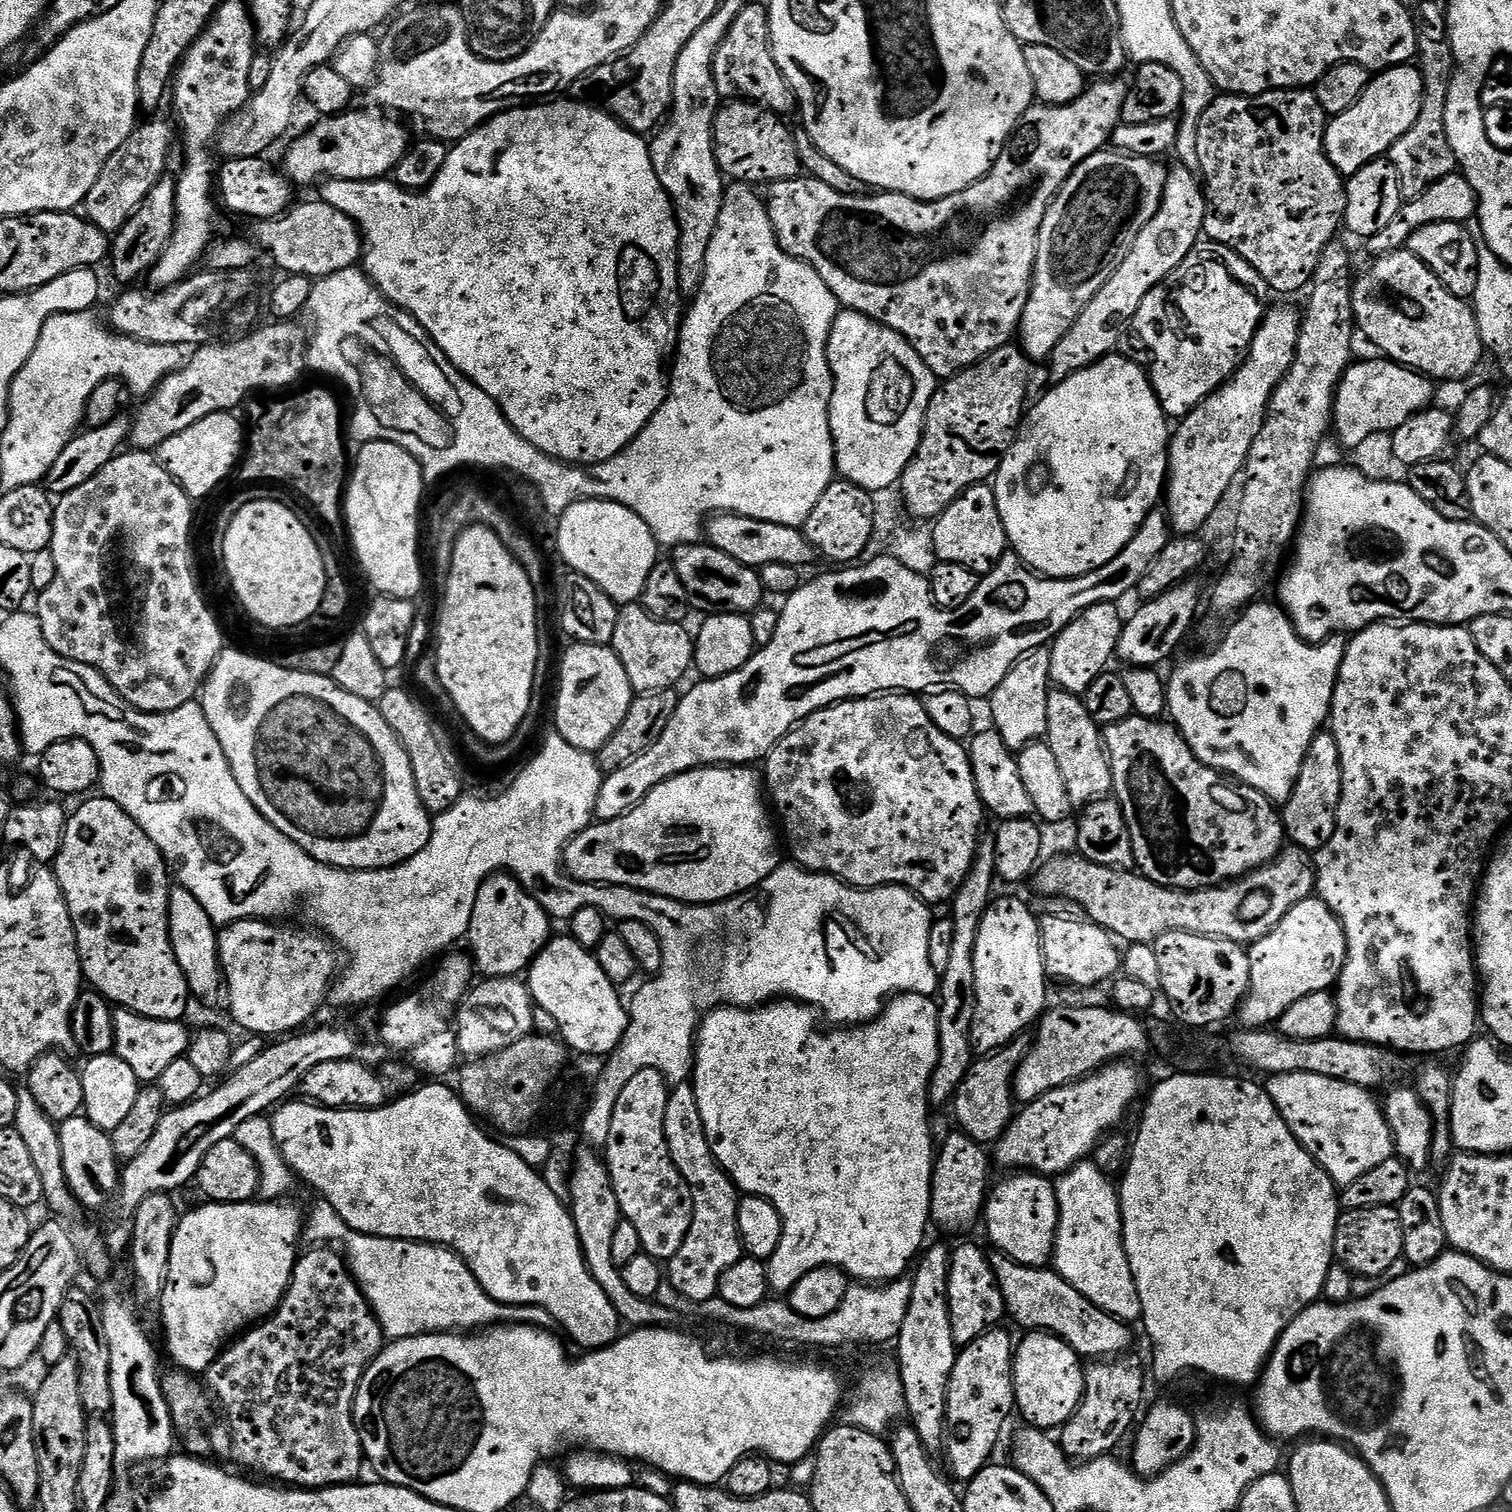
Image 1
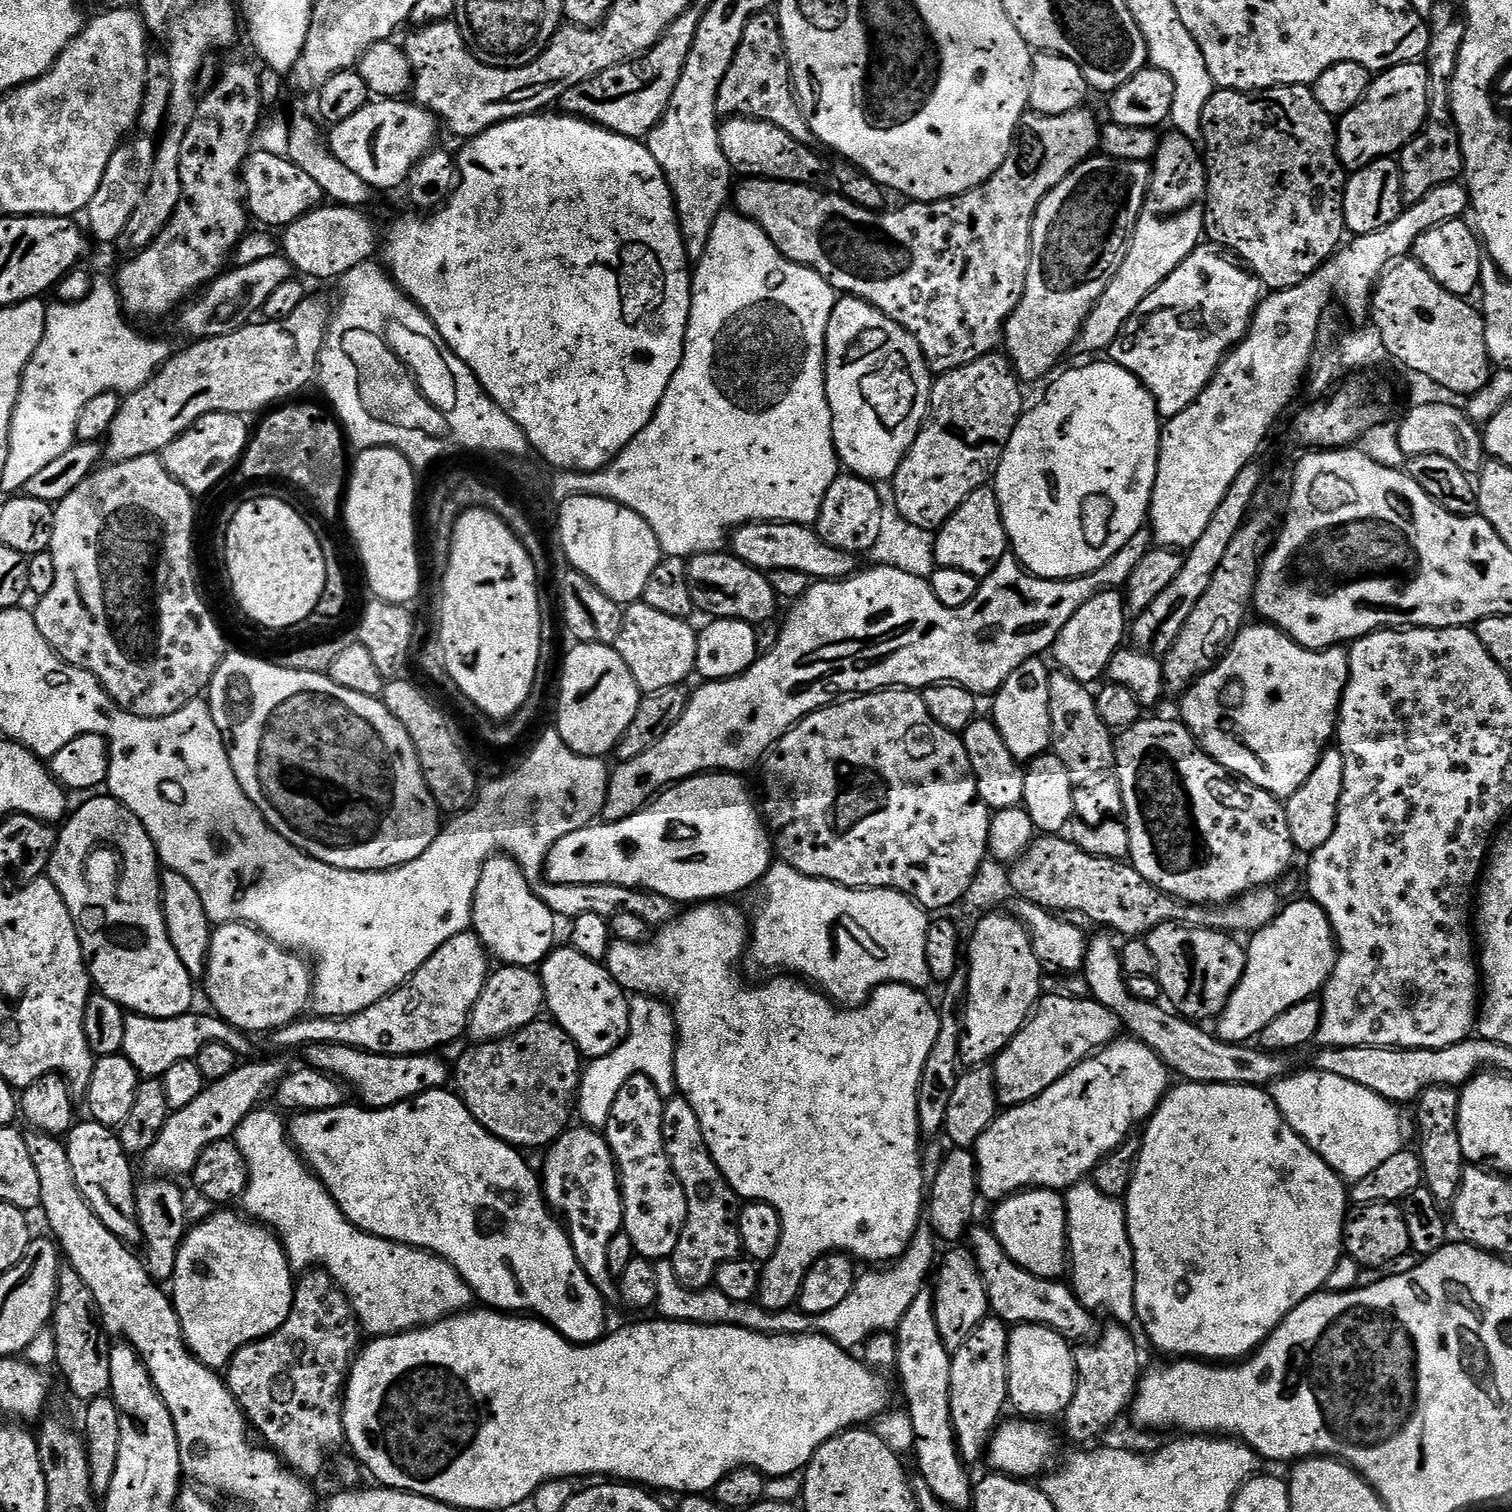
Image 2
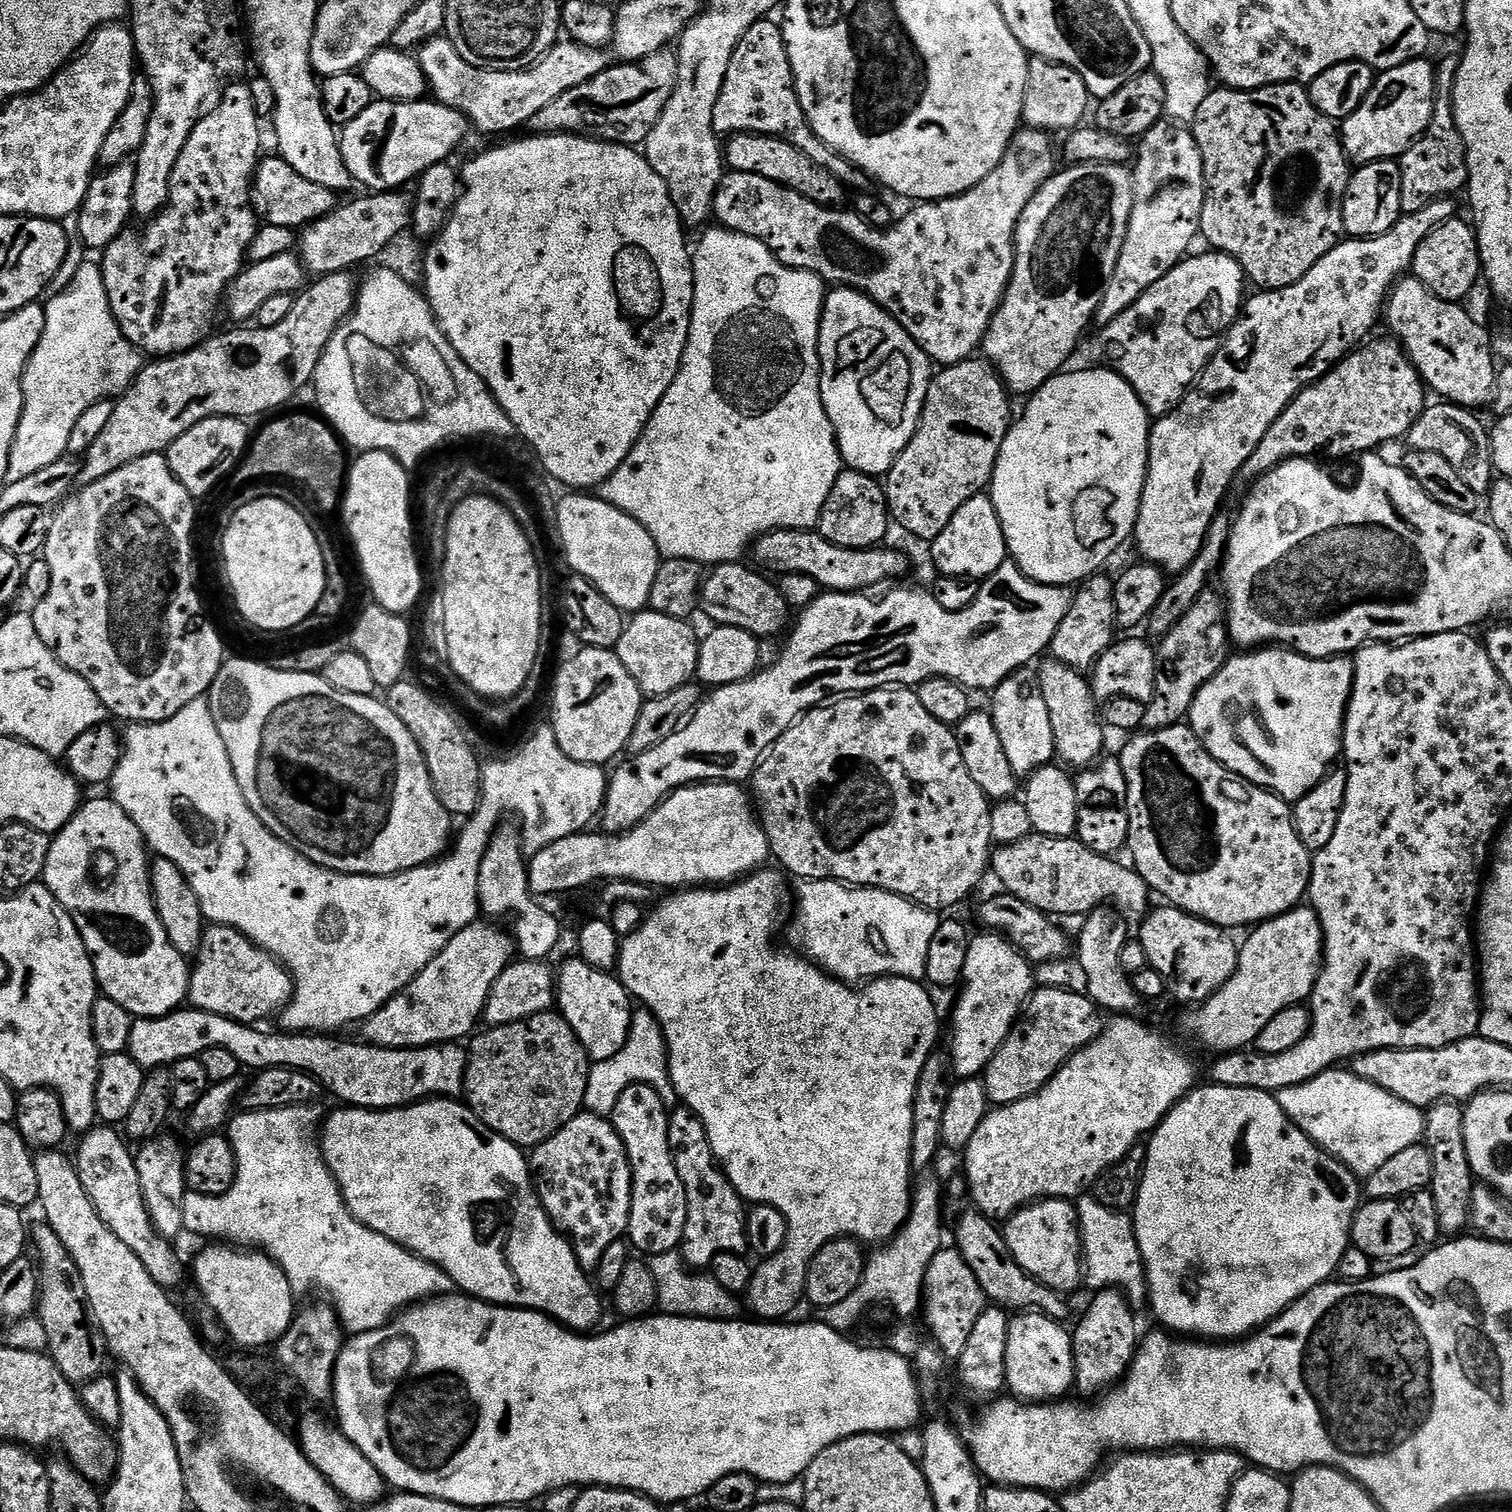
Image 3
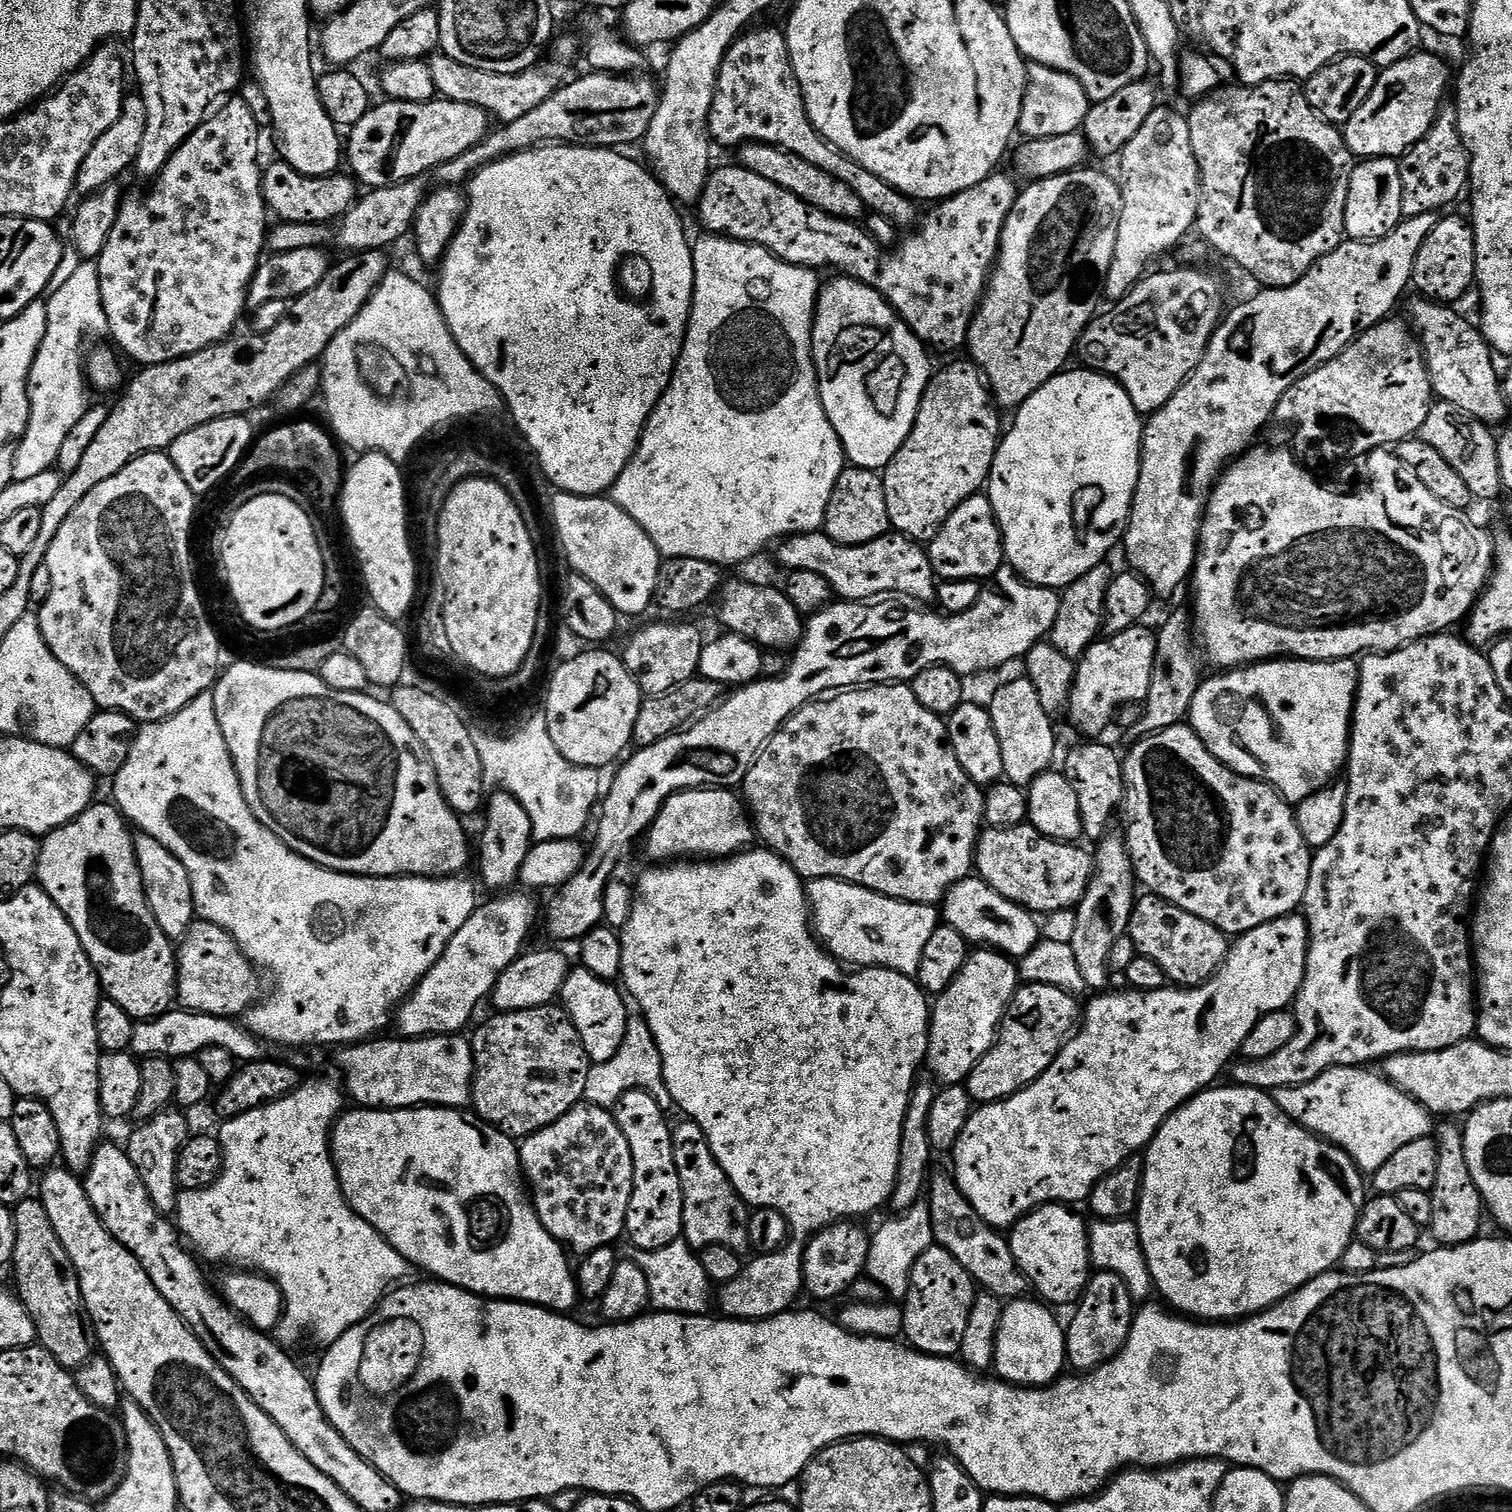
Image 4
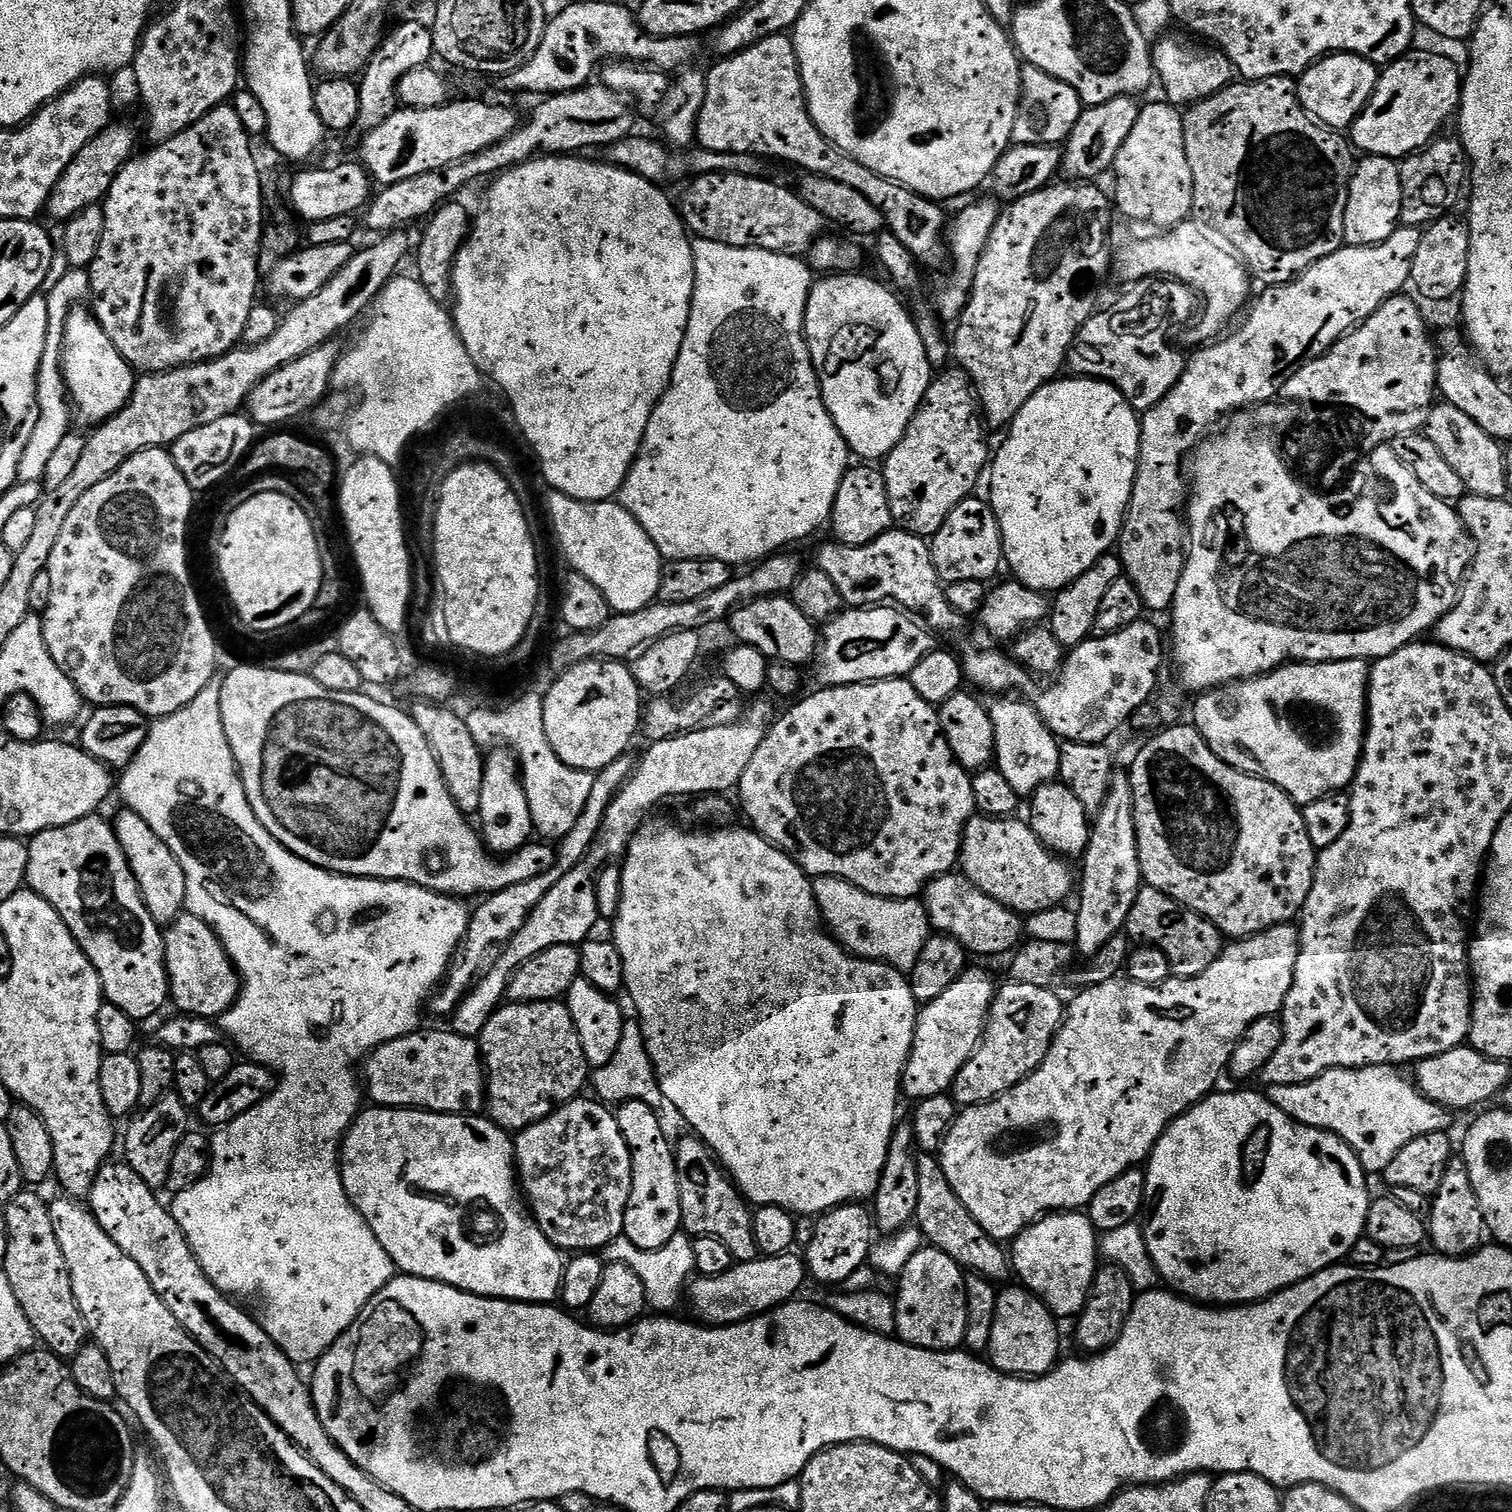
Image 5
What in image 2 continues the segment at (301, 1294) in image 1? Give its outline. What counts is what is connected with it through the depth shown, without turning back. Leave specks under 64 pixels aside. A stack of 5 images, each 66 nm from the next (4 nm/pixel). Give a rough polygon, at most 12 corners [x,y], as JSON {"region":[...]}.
{"region":[[332,1275],[299,1277],[226,1383],[259,1439],[320,1476],[361,1347]]}

